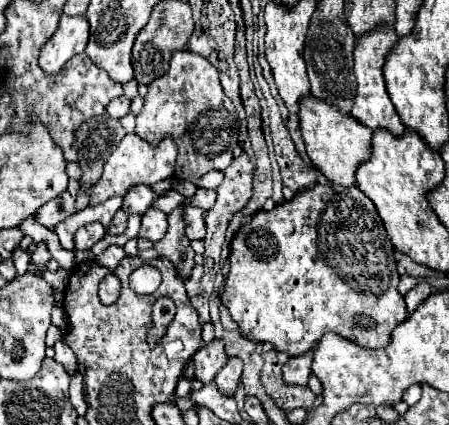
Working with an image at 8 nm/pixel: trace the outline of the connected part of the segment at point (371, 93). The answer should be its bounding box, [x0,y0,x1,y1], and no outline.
[351,26,405,134]

